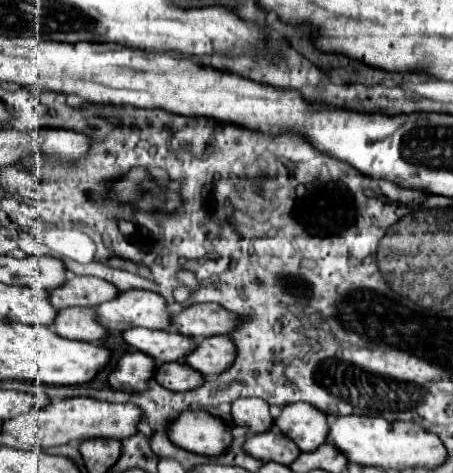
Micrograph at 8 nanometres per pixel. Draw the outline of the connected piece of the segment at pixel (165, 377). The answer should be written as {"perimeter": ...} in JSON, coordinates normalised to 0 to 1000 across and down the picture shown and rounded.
{"perimeter":[[[366,765],[344,778],[340,803],[371,825],[424,825],[450,808],[450,795],[433,791],[419,774],[406,774],[406,765]]]}

